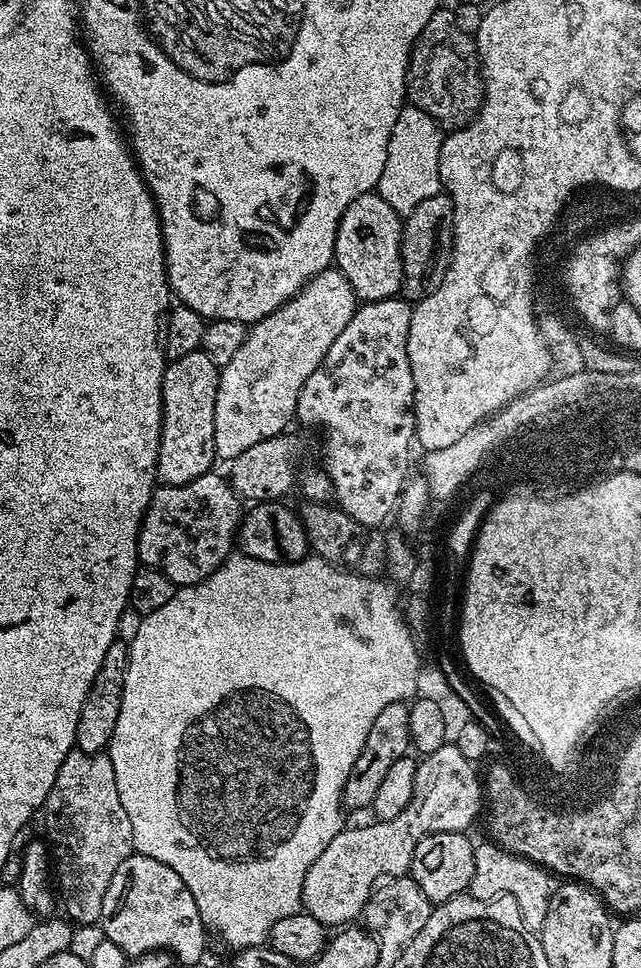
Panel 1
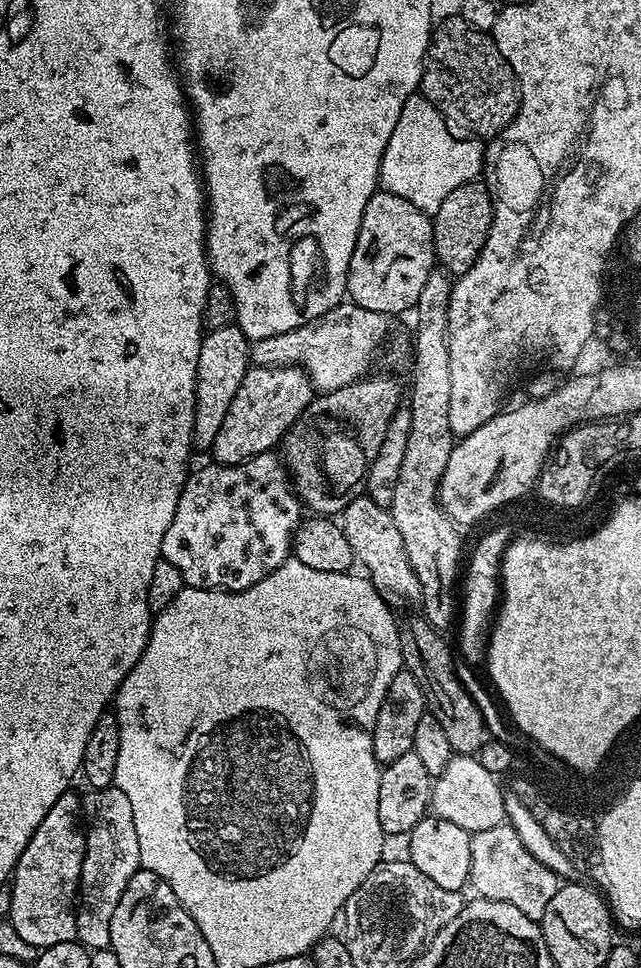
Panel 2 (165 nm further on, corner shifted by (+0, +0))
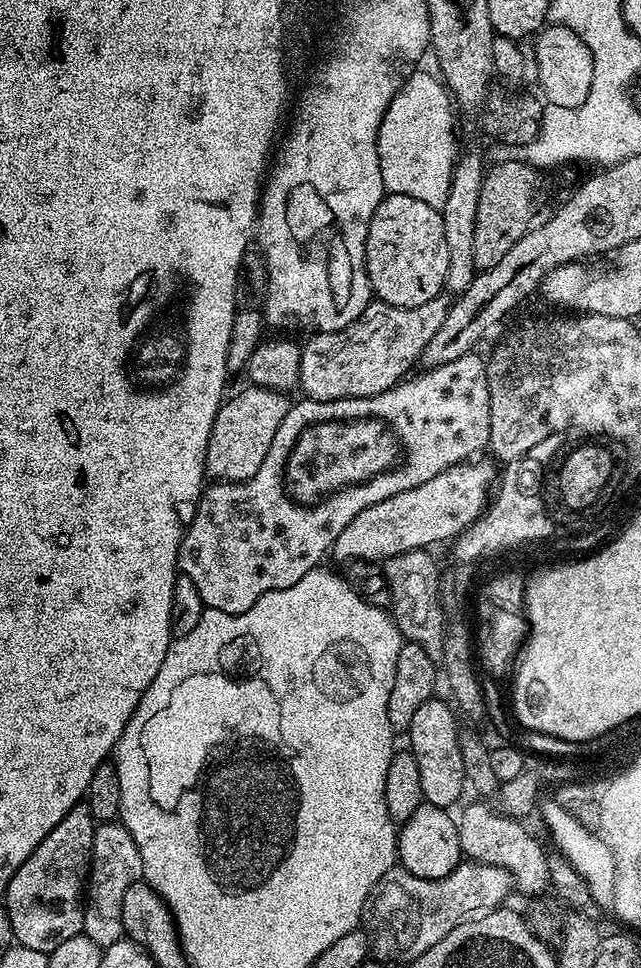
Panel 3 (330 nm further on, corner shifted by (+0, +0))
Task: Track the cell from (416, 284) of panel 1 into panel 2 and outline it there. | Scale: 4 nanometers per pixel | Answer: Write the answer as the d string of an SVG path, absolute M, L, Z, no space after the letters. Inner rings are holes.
M475 179L452 191L446 202L442 202L442 206L438 206L438 210L432 216L432 241L439 267L451 272L453 277L466 274L466 270L474 266L486 242L491 221L492 199L487 184Z

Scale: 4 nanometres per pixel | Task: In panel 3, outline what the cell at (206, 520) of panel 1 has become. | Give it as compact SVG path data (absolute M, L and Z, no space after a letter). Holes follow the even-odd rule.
M480 354L454 358L454 362L446 362L437 368L421 371L421 376L413 375L382 394L330 402L307 398L300 398L297 404L295 401L289 407L286 418L282 418L282 426L278 426L278 434L274 434L274 442L270 442L270 450L266 450L266 459L262 461L262 466L258 466L258 474L254 474L254 478L249 480L209 483L200 494L194 518L185 527L176 562L183 576L190 578L190 582L198 586L198 594L205 608L222 610L226 614L242 614L250 610L250 606L254 606L254 602L258 602L262 594L270 590L286 590L286 586L294 586L294 582L298 582L302 574L317 567L323 561L320 559L331 553L333 542L338 538L338 534L342 534L342 530L346 530L346 526L350 526L350 518L354 518L354 514L362 514L366 506L374 506L374 502L394 498L394 494L402 494L402 490L414 490L414 486L422 486L422 482L430 482L434 474L442 474L442 470L450 466L463 464L479 457L483 453L480 451L488 448L490 390L486 386L485 357L476 355Z

